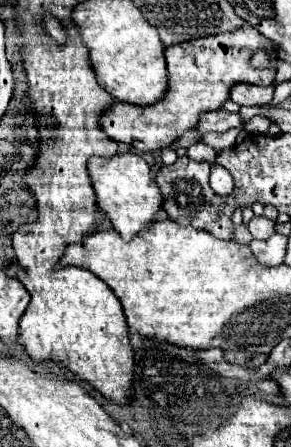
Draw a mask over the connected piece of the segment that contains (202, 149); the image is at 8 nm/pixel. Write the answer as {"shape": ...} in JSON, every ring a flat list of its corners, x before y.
{"shape":[[197,142,197,144,193,144,193,146,187,148,187,156,193,158,193,160,207,160,207,162,213,162,215,156,217,156,217,152,215,152,211,146,205,146,205,144]]}

